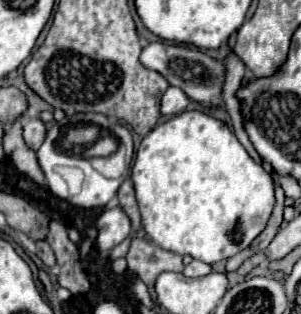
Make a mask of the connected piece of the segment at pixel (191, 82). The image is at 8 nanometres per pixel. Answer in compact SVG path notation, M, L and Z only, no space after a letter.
M151 41L141 49L139 61L145 69L153 69L153 71L161 73L169 81L169 85L179 87L189 99L195 99L195 101L199 101L207 107L213 107L213 103L211 103L213 97L221 97L221 87L223 87L223 79L225 79L223 63L217 61L217 59L207 57L199 49L189 49L185 45L169 45L169 43L161 43L161 41Z

